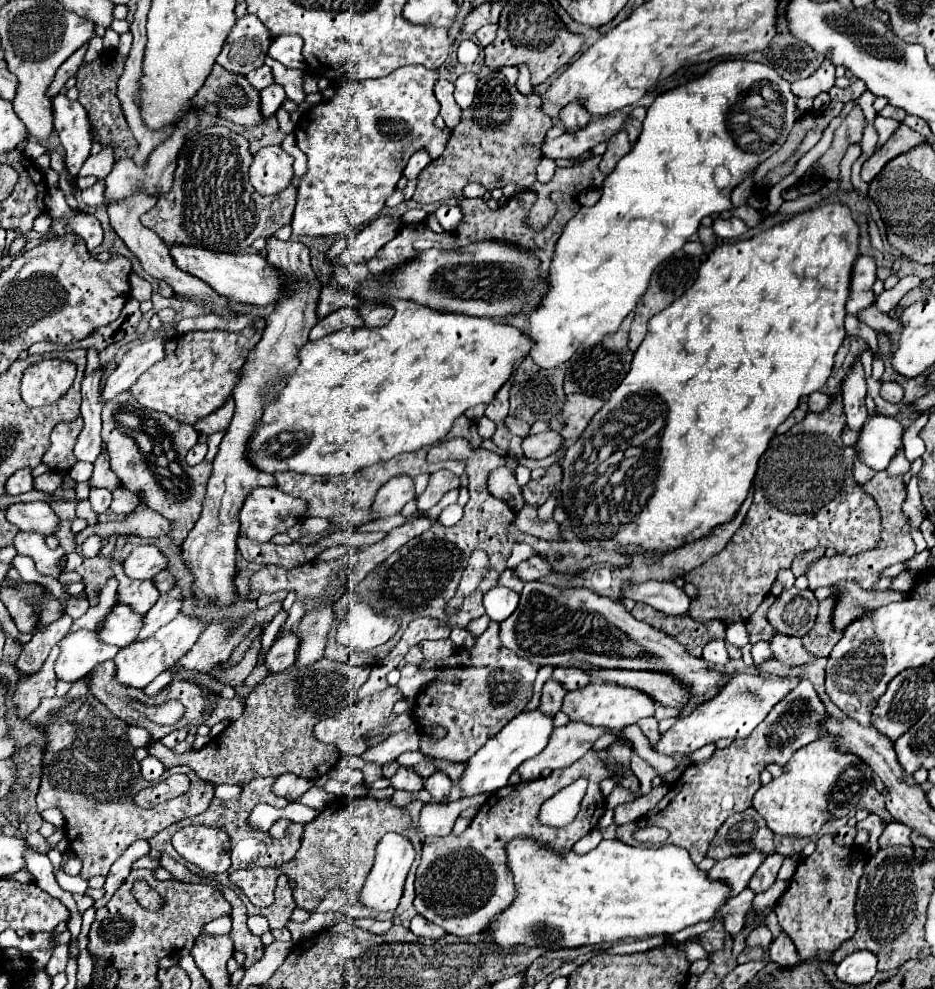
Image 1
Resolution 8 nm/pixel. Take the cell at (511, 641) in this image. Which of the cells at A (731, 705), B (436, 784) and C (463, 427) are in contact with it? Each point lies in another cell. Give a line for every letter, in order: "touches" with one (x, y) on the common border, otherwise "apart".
A: touches (705, 701)
B: apart
C: apart

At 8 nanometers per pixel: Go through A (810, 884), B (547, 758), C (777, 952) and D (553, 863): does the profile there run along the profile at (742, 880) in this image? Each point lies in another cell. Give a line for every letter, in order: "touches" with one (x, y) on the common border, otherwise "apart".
A: apart
B: apart
C: apart
D: touches (722, 881)

